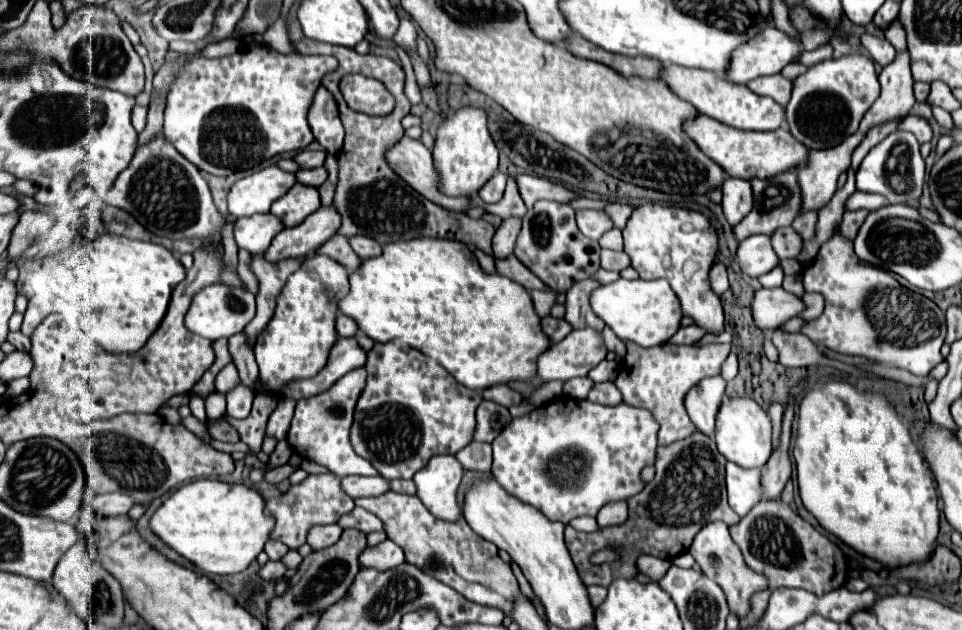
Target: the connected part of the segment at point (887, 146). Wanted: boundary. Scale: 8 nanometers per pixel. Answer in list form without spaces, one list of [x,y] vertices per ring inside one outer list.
[[[891,132],[879,142],[861,162],[857,170],[857,190],[881,194],[889,204],[915,204],[923,194],[925,184],[925,162],[919,154],[919,142],[911,132]]]

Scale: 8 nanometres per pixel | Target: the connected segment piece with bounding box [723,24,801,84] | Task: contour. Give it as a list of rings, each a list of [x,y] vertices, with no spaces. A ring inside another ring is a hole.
[[[765,24],[757,36],[753,36],[751,40],[747,40],[747,44],[741,44],[733,50],[731,60],[727,64],[727,72],[723,72],[723,74],[729,82],[747,84],[753,78],[781,72],[781,68],[787,66],[799,52],[801,52],[799,40],[793,40],[793,38],[785,36],[785,32],[779,32],[777,28],[771,28]]]

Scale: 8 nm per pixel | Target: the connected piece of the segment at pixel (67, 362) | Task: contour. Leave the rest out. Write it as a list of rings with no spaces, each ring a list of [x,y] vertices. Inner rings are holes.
[[[207,242],[193,252],[195,264],[187,270],[187,278],[173,290],[165,318],[139,354],[115,356],[103,352],[93,340],[79,336],[59,314],[47,316],[31,334],[31,356],[35,362],[35,368],[29,374],[31,388],[51,392],[59,412],[77,422],[105,420],[123,412],[153,414],[171,396],[191,392],[205,370],[213,364],[215,354],[211,352],[211,340],[189,332],[183,318],[191,306],[191,298],[221,280],[221,256],[223,248],[215,242]],[[123,362],[127,362],[127,366]]]

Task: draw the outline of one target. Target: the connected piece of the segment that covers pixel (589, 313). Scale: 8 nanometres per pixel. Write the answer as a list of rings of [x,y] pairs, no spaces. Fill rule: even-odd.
[[[593,278],[589,280],[581,280],[579,284],[573,284],[573,288],[567,292],[567,300],[565,300],[565,306],[567,306],[567,314],[565,314],[565,320],[573,326],[573,328],[595,328],[595,330],[603,330],[605,322],[595,316],[595,312],[591,310],[589,306],[589,296],[595,288],[599,288],[601,284]]]

